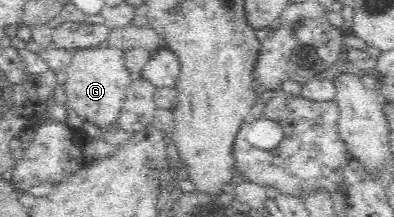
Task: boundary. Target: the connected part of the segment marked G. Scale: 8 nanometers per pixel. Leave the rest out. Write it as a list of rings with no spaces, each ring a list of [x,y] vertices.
[[[99,46],[72,51],[72,61],[66,67],[64,93],[67,107],[72,114],[78,115],[83,121],[90,121],[102,128],[108,128],[119,117],[127,91],[135,81],[135,74],[125,66],[123,49],[101,49]]]

